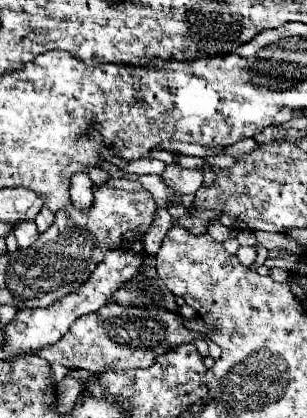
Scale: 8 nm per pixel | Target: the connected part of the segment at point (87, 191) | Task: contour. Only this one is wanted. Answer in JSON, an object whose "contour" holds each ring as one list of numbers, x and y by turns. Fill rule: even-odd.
{"contour":[[76,172,70,180,70,200,78,208,90,208,92,204,92,180,84,172]]}

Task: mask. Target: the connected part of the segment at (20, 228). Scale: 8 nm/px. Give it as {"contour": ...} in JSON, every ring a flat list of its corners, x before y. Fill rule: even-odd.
{"contour":[[22,220,14,224,14,236,18,240,20,248,26,248,30,244,34,244,38,240,38,228,34,224,34,220]]}

